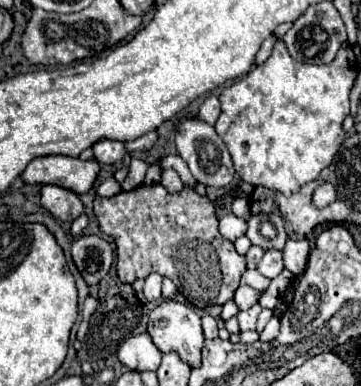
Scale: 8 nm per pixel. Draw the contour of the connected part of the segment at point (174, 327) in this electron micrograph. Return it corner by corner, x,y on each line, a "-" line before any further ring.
172,299
160,303
148,317
148,335
162,353
176,351
190,365
200,365
200,349
204,345
204,333
202,333
200,315
190,305

